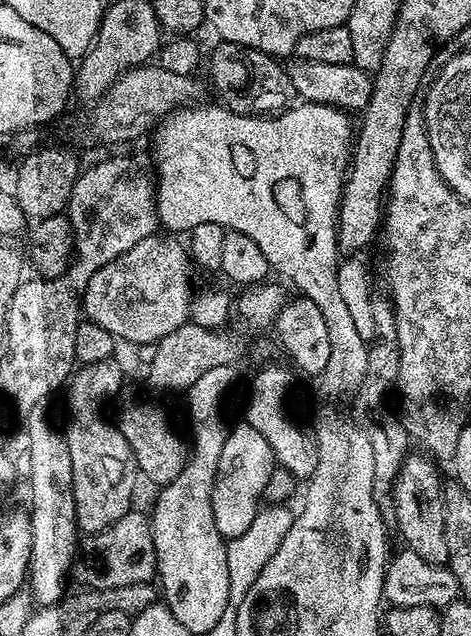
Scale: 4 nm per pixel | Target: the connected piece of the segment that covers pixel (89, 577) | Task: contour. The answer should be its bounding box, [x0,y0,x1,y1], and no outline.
[72,510,158,590]

